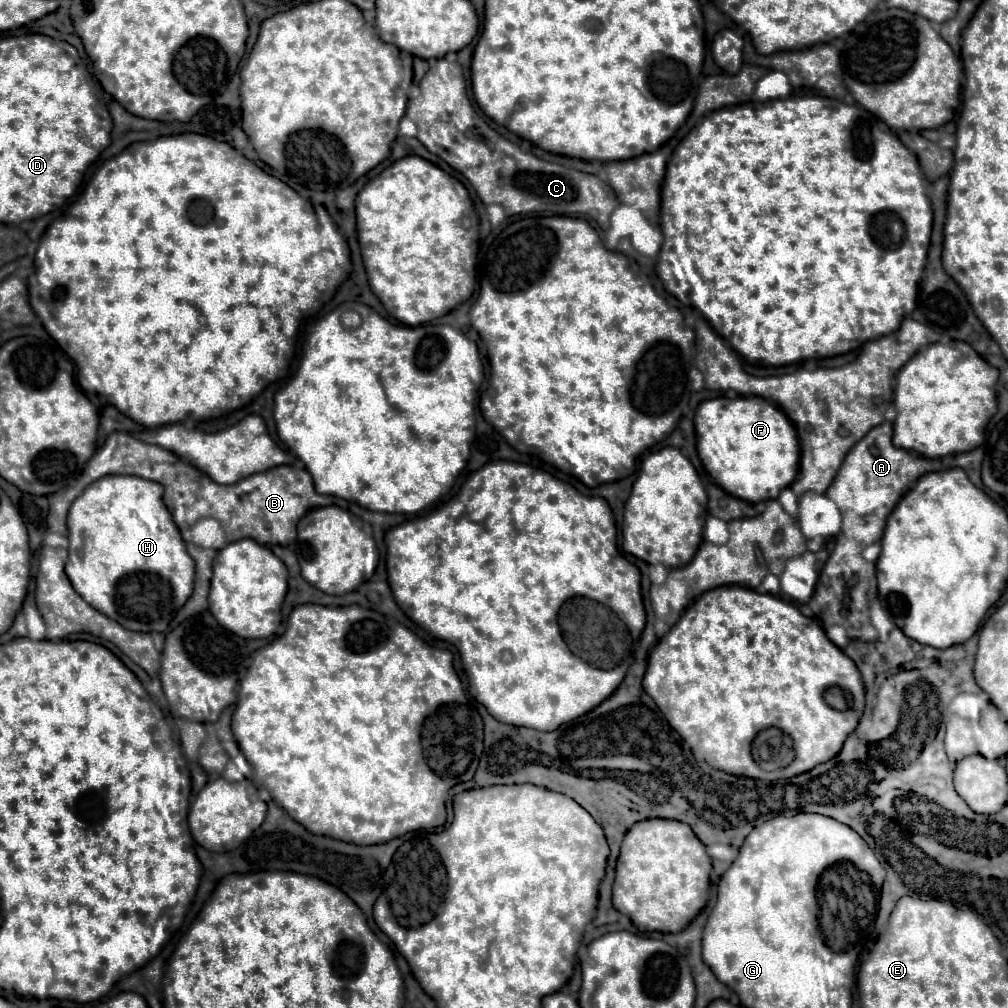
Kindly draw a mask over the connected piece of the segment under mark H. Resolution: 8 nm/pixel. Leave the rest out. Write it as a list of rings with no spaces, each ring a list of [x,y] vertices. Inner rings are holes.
[[[105,476],[89,484],[73,502],[67,518],[69,562],[65,572],[81,598],[127,630],[165,632],[173,616],[193,592],[195,562],[187,554],[179,528],[161,504],[161,484],[139,476]]]

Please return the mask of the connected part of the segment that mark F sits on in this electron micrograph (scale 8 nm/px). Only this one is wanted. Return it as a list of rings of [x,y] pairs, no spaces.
[[[715,398],[699,404],[695,412],[697,452],[707,472],[731,496],[745,502],[775,500],[799,470],[800,447],[789,418],[765,398]]]

